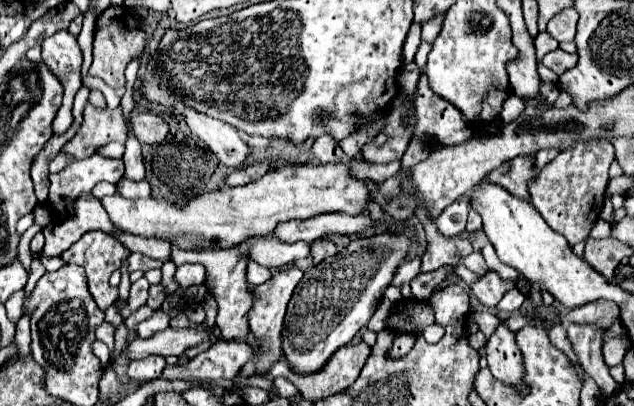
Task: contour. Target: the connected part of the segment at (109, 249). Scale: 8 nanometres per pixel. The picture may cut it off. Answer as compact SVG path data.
M93 230L93 232L87 232L79 242L75 242L69 250L65 250L61 254L61 258L67 262L67 264L79 264L85 268L85 274L87 274L87 280L89 280L89 292L93 294L97 306L101 310L105 310L109 304L113 304L119 297L119 291L117 287L109 286L109 276L113 270L121 268L123 260L129 258L129 250L117 242L113 236L105 234L105 232L99 232L99 230Z

